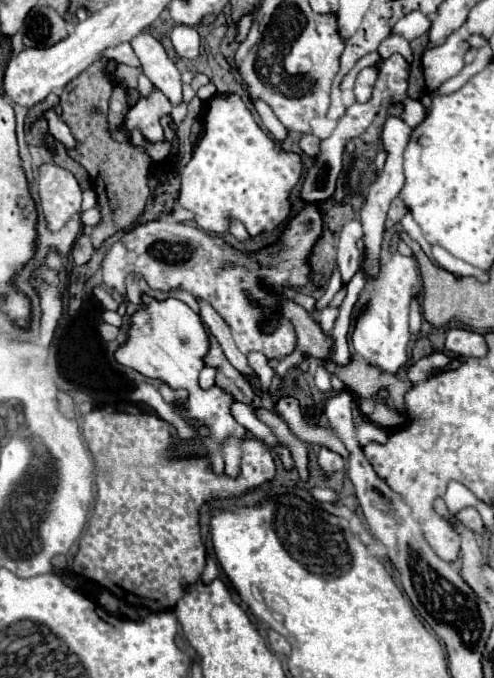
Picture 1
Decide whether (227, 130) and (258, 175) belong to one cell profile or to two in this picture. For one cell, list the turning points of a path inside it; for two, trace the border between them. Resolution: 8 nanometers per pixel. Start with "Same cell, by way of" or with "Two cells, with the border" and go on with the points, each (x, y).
Same cell, by way of (243, 151)

